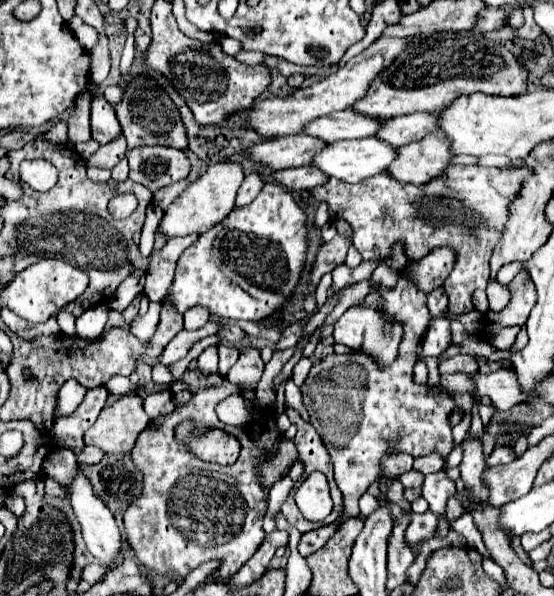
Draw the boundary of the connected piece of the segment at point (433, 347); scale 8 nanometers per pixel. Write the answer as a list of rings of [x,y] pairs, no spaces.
[[[433,319],[433,321],[431,321],[431,337],[425,337],[425,339],[423,339],[419,361],[425,361],[427,357],[437,357],[437,355],[441,355],[449,345],[451,345],[449,321]]]

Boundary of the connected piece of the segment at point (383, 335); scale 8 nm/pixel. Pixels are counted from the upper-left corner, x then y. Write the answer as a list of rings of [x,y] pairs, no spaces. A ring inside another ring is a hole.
[[[370,306],[350,307],[333,327],[335,343],[343,343],[343,345],[351,347],[353,351],[367,353],[367,357],[375,359],[375,363],[383,369],[387,365],[391,365],[391,361],[395,361],[395,357],[399,353],[399,345],[401,345],[401,335],[403,335],[401,323],[391,321],[383,311]],[[391,327],[393,327],[393,331],[391,331]]]

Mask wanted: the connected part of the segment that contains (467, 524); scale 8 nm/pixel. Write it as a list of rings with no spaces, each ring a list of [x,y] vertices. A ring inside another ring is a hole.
[[[463,515],[463,517],[455,519],[455,525],[451,525],[451,529],[457,531],[459,535],[463,535],[463,537],[467,539],[467,545],[469,545],[469,547],[473,547],[473,549],[477,549],[481,555],[489,557],[489,553],[487,553],[483,541],[481,541],[481,533],[479,533],[479,529],[475,527],[475,523],[473,523],[473,519],[471,519],[469,515]]]

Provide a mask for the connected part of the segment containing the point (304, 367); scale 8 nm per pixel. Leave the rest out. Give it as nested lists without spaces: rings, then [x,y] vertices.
[[[303,357],[303,359],[295,365],[295,369],[293,369],[293,381],[295,381],[297,387],[303,387],[303,381],[307,379],[309,369],[311,369],[311,361],[309,361],[307,357]]]

